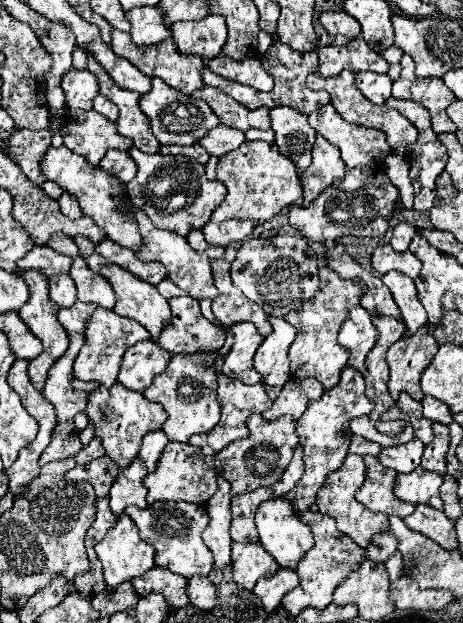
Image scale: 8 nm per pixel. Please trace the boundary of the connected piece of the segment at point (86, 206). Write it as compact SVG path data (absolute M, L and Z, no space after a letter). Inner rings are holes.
M51 146L45 154L45 158L43 158L41 168L43 168L43 174L47 176L47 180L57 182L61 188L65 188L67 192L77 196L83 214L91 216L97 222L97 226L107 232L107 238L111 238L113 242L117 242L125 248L131 248L133 252L139 252L139 248L143 246L143 238L139 234L135 216L131 212L131 204L127 202L127 212L123 212L121 202L119 202L121 198L125 198L125 200L129 198L125 182L121 182L115 176L103 172L99 166L89 164L83 156L71 152L67 146L61 146L61 148Z

